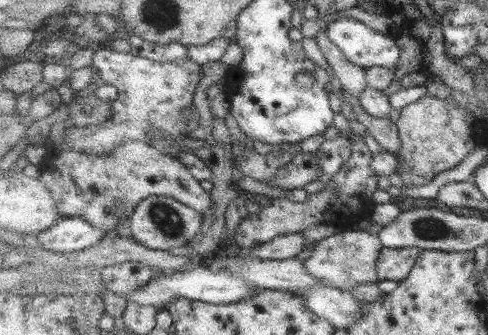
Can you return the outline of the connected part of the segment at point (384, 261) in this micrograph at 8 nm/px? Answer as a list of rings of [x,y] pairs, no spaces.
[[[384,248],[380,256],[378,271],[380,280],[405,280],[409,278],[415,265],[419,262],[419,256],[423,252],[422,248]]]

